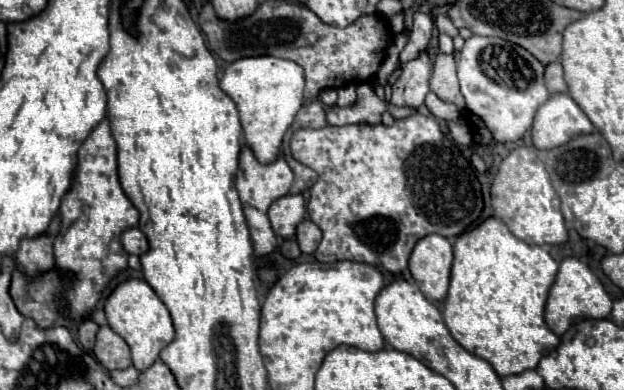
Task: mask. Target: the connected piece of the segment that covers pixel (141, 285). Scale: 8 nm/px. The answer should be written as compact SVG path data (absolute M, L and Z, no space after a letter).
M127 278L117 284L117 288L105 300L105 316L109 326L129 344L133 354L133 366L137 370L145 370L159 358L163 346L167 346L175 338L175 328L169 316L169 310L155 294L155 290L141 278Z

